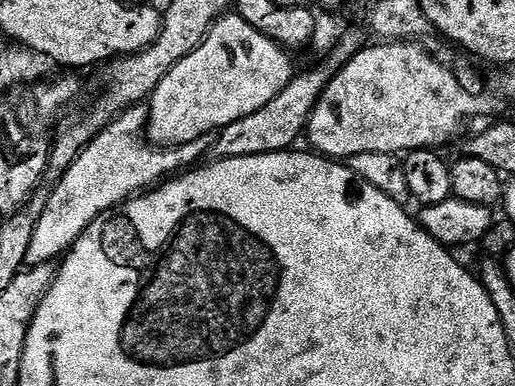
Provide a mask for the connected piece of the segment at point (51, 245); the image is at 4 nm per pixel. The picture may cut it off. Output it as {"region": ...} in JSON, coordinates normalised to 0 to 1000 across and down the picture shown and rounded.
{"region":[[[282,272],[250,277],[237,298],[214,313],[183,360],[153,396],[153,407],[109,466],[111,487],[93,497],[87,539],[68,583],[68,604],[60,614],[60,635],[52,645],[49,692],[74,692],[85,681],[117,674],[126,653],[142,637],[142,627],[173,585],[177,585],[202,547],[231,536],[247,516],[256,516],[268,500],[311,477],[322,459],[342,456],[361,438],[373,435],[414,389],[414,350],[396,350],[379,365],[363,365],[346,381],[309,381],[289,368],[285,332],[289,326],[289,280]]]}

